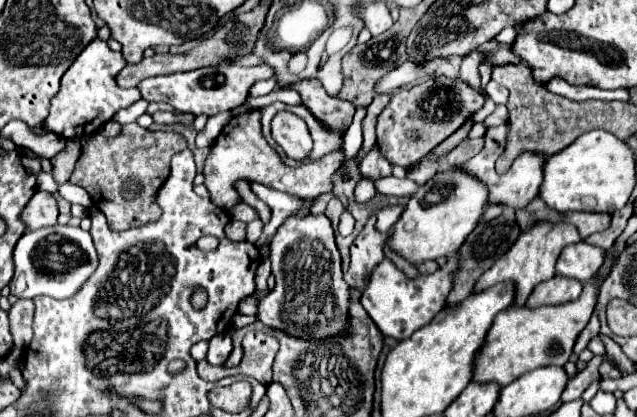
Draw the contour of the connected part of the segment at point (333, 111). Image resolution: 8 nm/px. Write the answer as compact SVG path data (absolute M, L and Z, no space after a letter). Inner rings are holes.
M314 78L298 80L296 84L284 86L284 88L296 90L302 98L302 106L306 106L312 112L312 116L324 124L324 128L338 130L340 134L348 130L356 108L346 100L328 96L320 80L314 80Z

